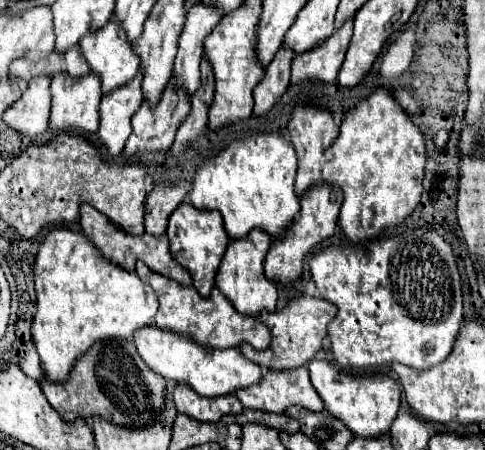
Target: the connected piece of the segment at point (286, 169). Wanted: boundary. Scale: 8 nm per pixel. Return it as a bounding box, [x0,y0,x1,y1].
[191,133,299,241]

